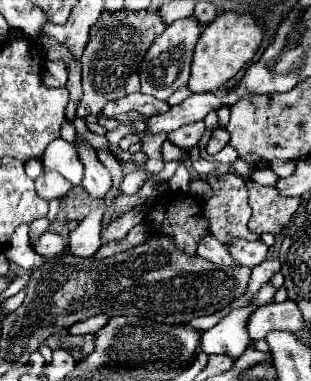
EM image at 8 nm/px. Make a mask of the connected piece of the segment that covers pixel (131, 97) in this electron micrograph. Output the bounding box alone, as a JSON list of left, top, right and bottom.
[104,92,170,118]

